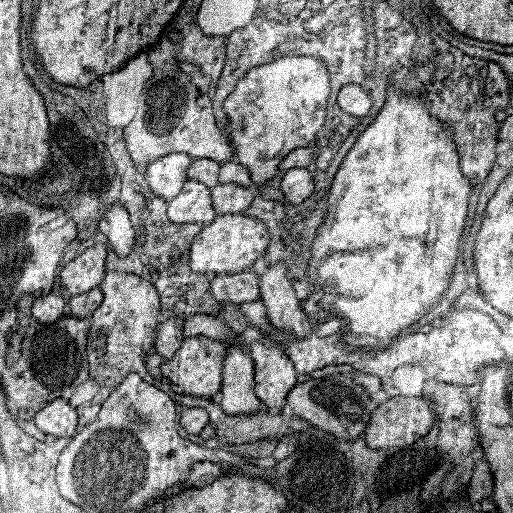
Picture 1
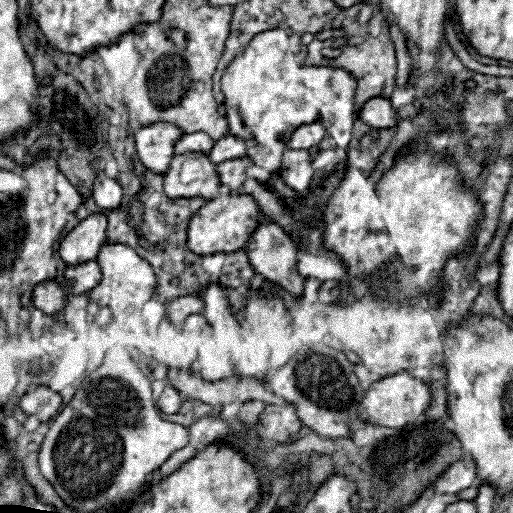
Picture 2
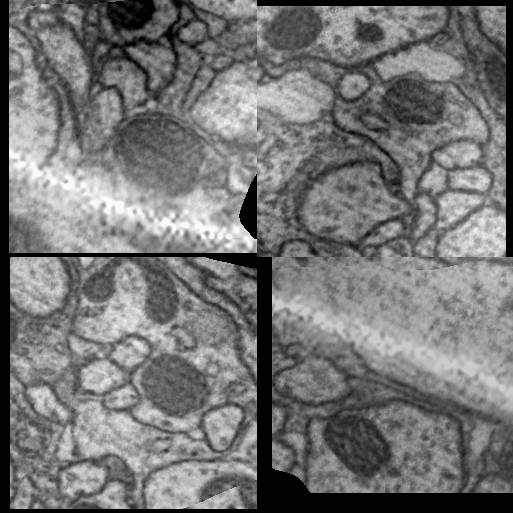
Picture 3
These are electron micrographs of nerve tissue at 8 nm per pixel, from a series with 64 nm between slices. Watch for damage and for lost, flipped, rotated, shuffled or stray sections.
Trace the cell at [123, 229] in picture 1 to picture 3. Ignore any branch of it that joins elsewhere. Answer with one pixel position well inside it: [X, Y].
[47, 404]

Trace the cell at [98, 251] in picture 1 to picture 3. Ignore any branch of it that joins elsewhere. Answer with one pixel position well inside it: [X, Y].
[101, 376]

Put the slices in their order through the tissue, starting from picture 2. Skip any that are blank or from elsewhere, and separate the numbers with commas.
2, 1, 3

